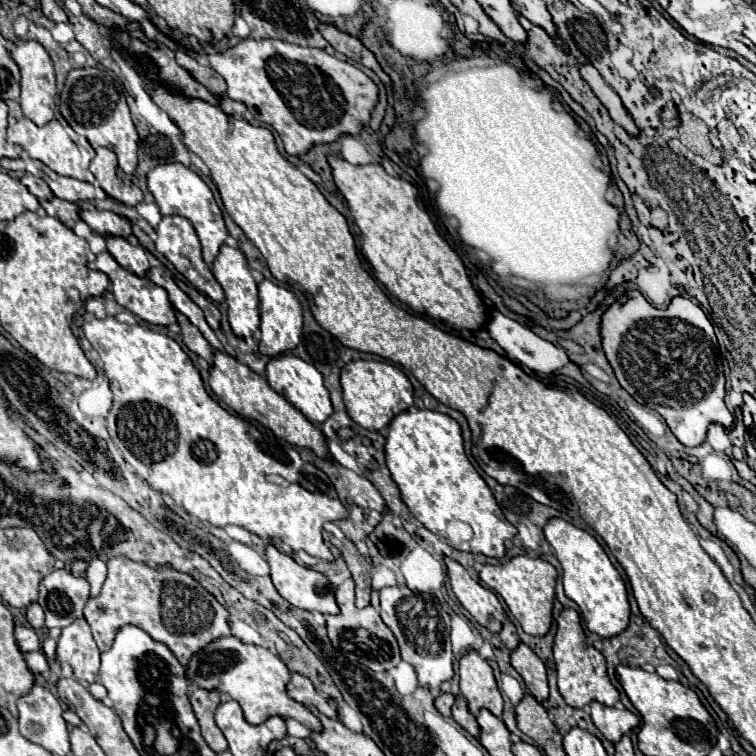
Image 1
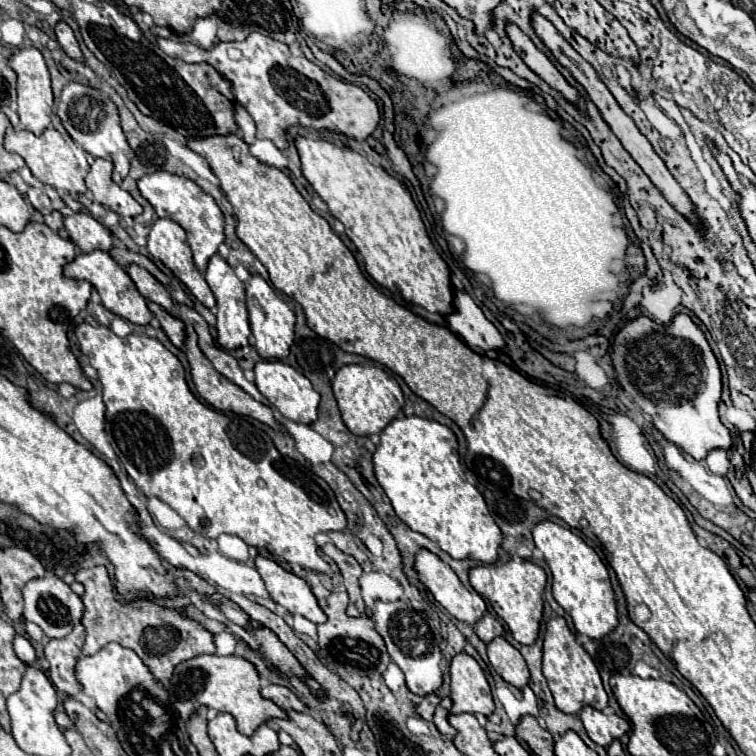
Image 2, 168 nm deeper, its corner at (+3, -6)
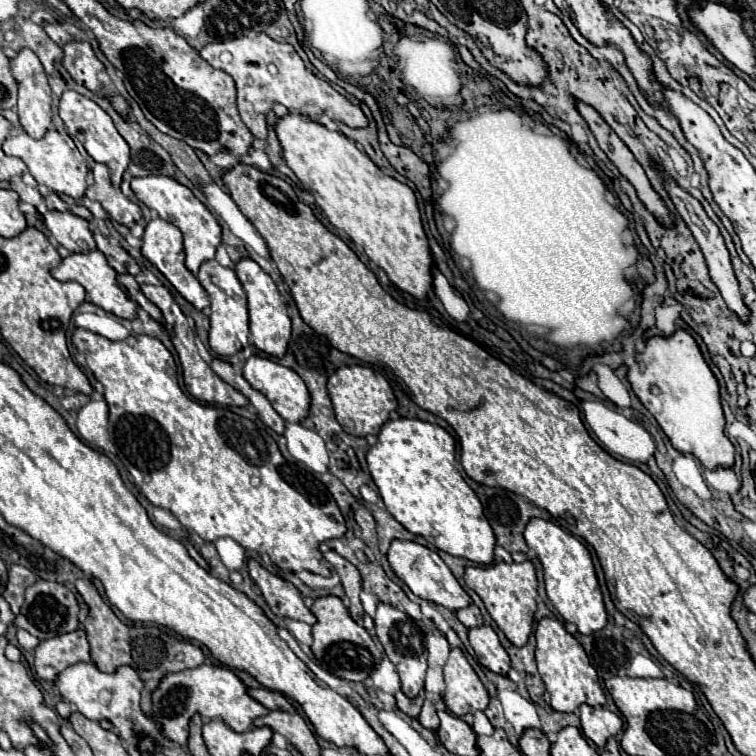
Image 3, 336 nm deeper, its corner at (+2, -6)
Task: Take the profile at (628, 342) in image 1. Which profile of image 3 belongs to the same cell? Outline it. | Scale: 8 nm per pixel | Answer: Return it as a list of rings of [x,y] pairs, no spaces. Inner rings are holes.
[[[678,330],[668,338],[650,338],[644,352],[638,354],[636,362],[630,366],[628,380],[678,452],[694,454],[708,470],[734,466],[734,446],[724,436],[726,420],[720,404],[718,380],[686,330]]]

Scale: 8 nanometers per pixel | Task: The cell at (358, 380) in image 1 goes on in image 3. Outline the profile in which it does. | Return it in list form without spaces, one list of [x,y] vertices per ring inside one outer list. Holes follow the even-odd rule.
[[[342,366],[328,378],[328,394],[338,424],[352,436],[378,434],[382,424],[390,418],[390,412],[396,408],[396,396],[388,380],[374,368],[368,366]]]

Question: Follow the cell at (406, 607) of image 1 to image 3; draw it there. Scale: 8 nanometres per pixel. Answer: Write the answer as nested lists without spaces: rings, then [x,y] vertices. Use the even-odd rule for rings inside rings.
[[[378,604],[376,616],[374,616],[374,626],[376,626],[376,636],[388,656],[388,660],[396,666],[396,672],[400,676],[400,684],[402,684],[402,692],[408,698],[416,698],[422,690],[424,690],[424,674],[428,668],[428,652],[426,652],[426,640],[424,640],[424,632],[420,630],[420,626],[404,612],[396,610],[394,606],[388,604]]]

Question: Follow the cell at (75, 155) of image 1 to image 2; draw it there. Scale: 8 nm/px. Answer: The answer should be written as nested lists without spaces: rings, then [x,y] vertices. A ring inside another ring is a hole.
[[[47,128],[41,136],[35,136],[33,132],[27,132],[27,130],[21,130],[21,132],[9,130],[5,134],[5,148],[9,152],[19,154],[27,162],[29,170],[43,184],[49,184],[57,190],[67,190],[71,194],[87,192],[85,178],[90,166],[87,162],[86,152],[68,134],[61,134],[55,128]]]

